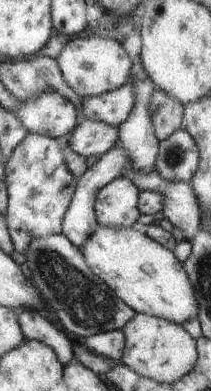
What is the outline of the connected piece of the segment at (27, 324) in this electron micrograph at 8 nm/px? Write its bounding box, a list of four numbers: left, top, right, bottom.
[18,310,73,366]

